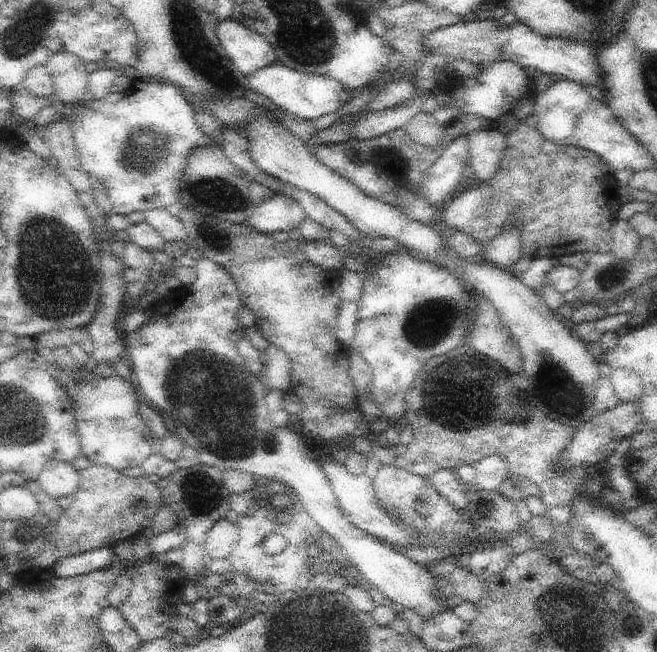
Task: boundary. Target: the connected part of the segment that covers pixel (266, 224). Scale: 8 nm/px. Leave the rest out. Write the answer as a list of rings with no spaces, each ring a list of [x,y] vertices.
[[[274,193],[268,201],[252,206],[251,214],[247,216],[244,223],[252,229],[272,234],[300,228],[306,217],[306,213],[298,202],[286,195]]]

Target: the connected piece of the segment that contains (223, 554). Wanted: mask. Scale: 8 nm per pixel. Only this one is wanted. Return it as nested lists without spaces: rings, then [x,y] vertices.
[[[222,517],[207,534],[204,550],[211,559],[228,558],[239,543],[237,523]]]

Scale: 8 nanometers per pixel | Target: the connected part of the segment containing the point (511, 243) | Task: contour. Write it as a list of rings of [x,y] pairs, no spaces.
[[[506,227],[498,236],[483,245],[481,260],[510,271],[522,258],[521,238],[517,227]]]

